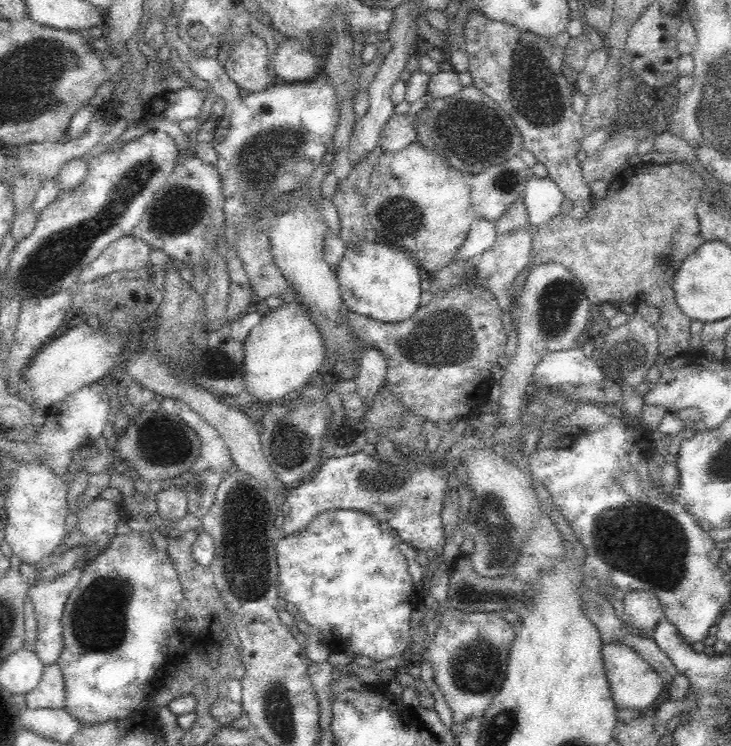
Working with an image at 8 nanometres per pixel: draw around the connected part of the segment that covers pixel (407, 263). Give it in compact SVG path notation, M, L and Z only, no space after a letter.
M366 242L362 248L350 248L340 262L338 270L340 294L344 310L372 318L378 322L404 322L412 318L420 308L420 274L418 264L408 254L398 252L380 242Z

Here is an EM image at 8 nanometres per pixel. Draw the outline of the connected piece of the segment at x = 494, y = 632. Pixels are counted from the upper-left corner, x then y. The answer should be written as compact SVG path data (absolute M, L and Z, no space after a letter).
M442 612L440 628L432 644L422 650L422 660L430 662L430 666L434 668L434 682L454 714L454 730L458 730L472 716L482 720L488 706L492 706L492 700L498 696L506 680L516 632L518 626L508 624L498 612Z

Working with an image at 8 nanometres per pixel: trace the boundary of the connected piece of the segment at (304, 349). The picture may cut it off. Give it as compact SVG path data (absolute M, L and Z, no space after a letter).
M298 300L270 310L244 340L244 392L254 394L260 402L284 398L312 382L326 354L328 350L320 330Z

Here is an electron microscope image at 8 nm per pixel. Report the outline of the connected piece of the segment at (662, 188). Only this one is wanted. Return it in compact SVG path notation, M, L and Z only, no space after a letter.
M640 162L630 164L620 170L620 174L614 176L610 182L608 192L604 192L596 204L596 208L588 210L586 218L572 218L570 214L558 214L550 224L534 228L528 226L528 232L532 236L532 254L528 268L534 270L536 266L556 262L570 270L584 286L584 294L588 296L590 304L596 308L604 302L610 302L616 310L622 302L634 304L634 306L654 306L660 310L660 322L656 324L658 340L660 340L660 356L674 358L678 354L684 354L686 348L692 346L692 320L682 314L682 310L676 304L674 294L674 274L680 270L682 262L702 244L706 244L706 238L702 238L698 228L698 198L702 198L700 192L706 190L704 178L696 174L686 162L670 162L664 166L652 164L652 162Z

